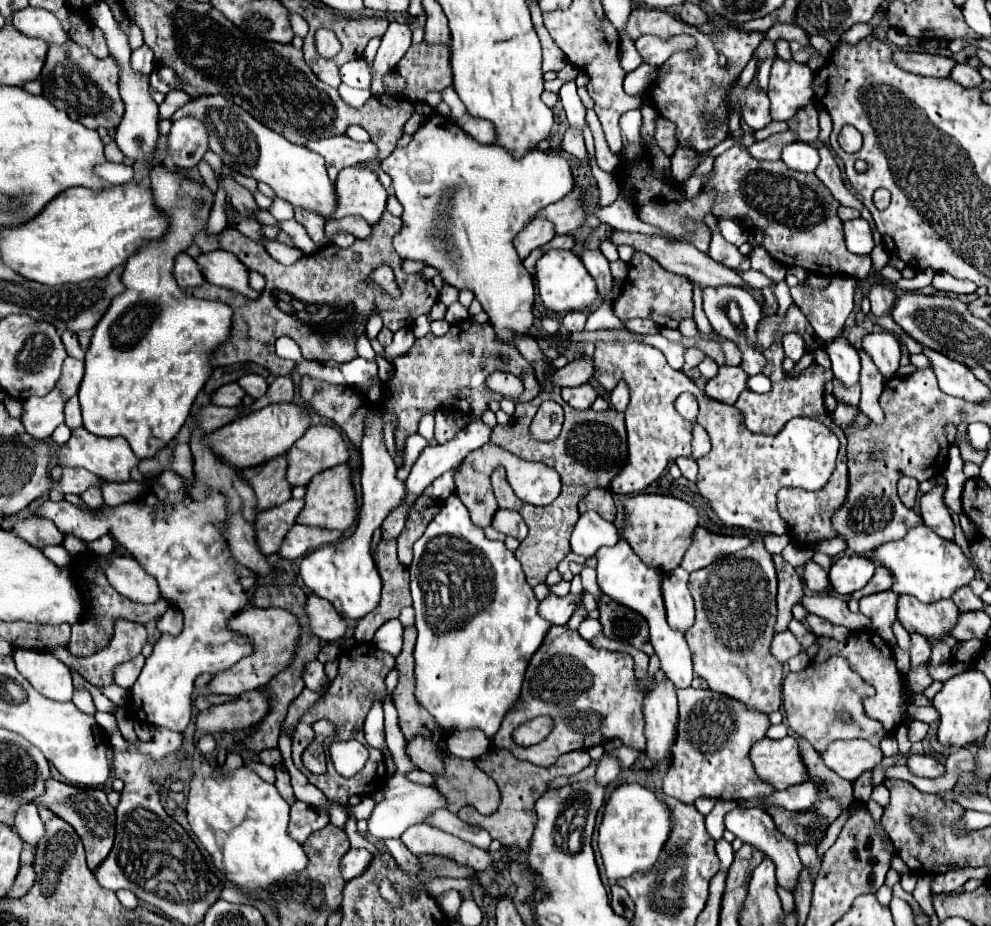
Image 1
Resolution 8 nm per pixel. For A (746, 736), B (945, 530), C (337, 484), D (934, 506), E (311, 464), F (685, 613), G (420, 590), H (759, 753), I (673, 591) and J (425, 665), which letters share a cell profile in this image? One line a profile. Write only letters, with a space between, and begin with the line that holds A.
A
B D
C
E
F I
G J
H

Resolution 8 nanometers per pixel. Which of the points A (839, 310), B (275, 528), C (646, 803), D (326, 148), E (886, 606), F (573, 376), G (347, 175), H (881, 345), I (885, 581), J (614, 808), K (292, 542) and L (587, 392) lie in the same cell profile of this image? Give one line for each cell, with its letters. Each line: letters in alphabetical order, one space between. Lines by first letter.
A
B
C J
D
E
F
G
H
I
K
L

